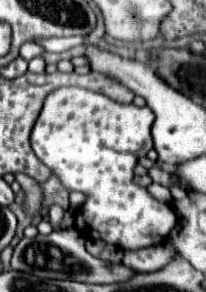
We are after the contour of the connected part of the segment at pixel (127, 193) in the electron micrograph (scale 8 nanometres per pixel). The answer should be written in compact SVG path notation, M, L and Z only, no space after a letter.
M58 87L46 95L44 107L34 123L30 143L36 157L58 177L62 187L68 191L80 191L86 195L86 201L76 217L76 229L88 239L102 239L120 249L142 249L162 243L178 217L170 205L156 201L146 187L134 183L134 167L140 157L152 149L150 127L154 113L148 107L136 107L134 103L116 103L106 95L84 87Z

